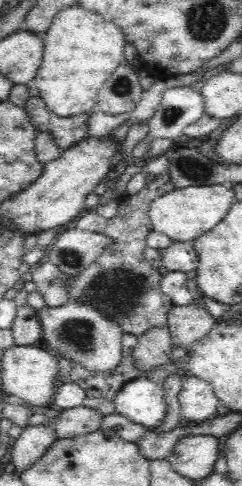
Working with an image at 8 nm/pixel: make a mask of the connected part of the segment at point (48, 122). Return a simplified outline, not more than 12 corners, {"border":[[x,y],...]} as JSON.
{"border":[[39,96],[23,108],[62,151],[88,136],[90,113],[61,118]]}

